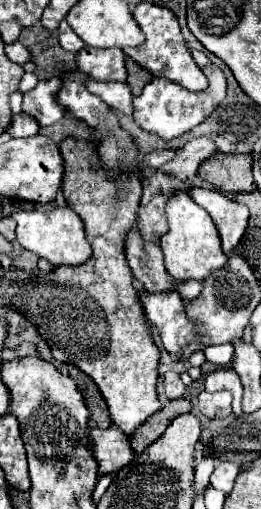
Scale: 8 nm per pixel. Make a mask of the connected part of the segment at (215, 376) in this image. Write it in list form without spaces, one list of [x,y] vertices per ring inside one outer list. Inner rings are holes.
[[[224,367],[224,369],[216,369],[208,373],[204,379],[204,385],[206,385],[206,391],[228,389],[234,395],[234,401],[232,401],[234,415],[242,417],[242,383],[236,371],[232,371],[232,367]]]

